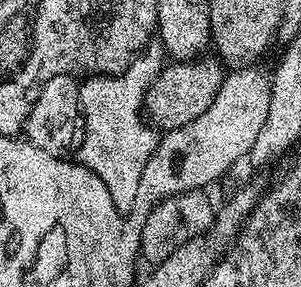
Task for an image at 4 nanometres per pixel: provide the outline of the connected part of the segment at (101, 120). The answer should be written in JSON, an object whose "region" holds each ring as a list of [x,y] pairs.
{"region":[[[151,43],[131,61],[125,73],[90,75],[80,85],[80,103],[82,115],[86,118],[86,133],[82,136],[82,144],[78,146],[77,160],[100,175],[100,179],[104,179],[104,187],[108,187],[112,203],[116,203],[116,207],[124,214],[133,211],[140,175],[160,138],[155,126],[149,124],[144,116],[144,106],[150,85],[163,71],[162,57],[164,58],[162,45]]]}

